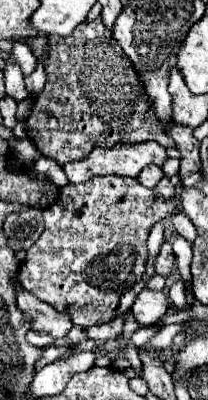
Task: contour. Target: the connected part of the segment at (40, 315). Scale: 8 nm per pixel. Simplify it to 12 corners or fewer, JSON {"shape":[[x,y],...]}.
{"shape":[[17,284],[19,308],[31,330],[61,340],[73,328],[69,314],[57,312]]}

